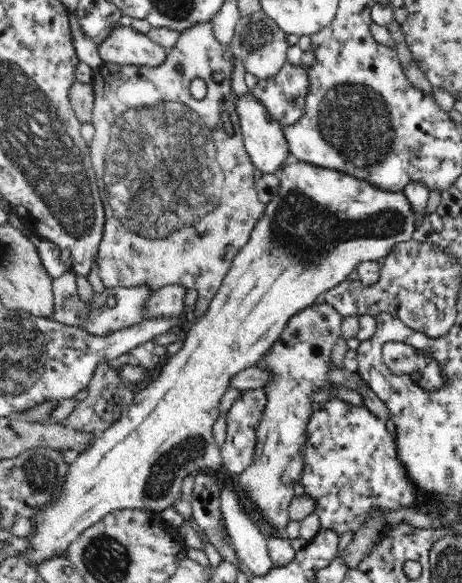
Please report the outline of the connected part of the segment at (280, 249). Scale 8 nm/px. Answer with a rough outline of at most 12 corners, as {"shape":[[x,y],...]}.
{"shape":[[301,160],[185,346],[31,518],[29,565],[221,466],[232,378],[412,239],[403,191]]}

